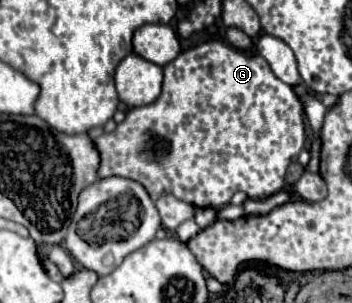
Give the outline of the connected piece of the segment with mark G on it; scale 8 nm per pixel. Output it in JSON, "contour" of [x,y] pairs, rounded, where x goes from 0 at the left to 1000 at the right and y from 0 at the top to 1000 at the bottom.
{"contour":[[[594,132],[577,139],[565,152],[548,152],[537,165],[526,165],[520,178],[509,178],[509,191],[497,191],[491,205],[480,205],[474,218],[474,284],[463,290],[457,317],[418,350],[395,350],[395,356],[372,356],[355,383],[355,396],[344,409],[332,409],[332,422],[310,442],[293,442],[281,455],[264,462],[281,515],[287,515],[287,541],[281,541],[281,587],[310,587],[310,581],[349,581],[366,594],[395,601],[435,660],[452,660],[457,647],[497,647],[514,667],[531,667],[554,686],[634,686],[651,673],[656,647],[668,634],[696,634],[707,653],[764,653],[787,634],[804,627],[810,614],[810,574],[815,554],[827,541],[832,521],[849,515],[849,502],[866,488],[872,475],[872,436],[866,436],[866,356],[855,356],[855,330],[844,330],[844,304],[832,304],[827,284],[804,277],[793,257],[781,257],[781,244],[770,238],[764,211],[753,191],[741,191],[730,172],[702,172],[702,165],[673,165],[639,139],[622,132]]]}

